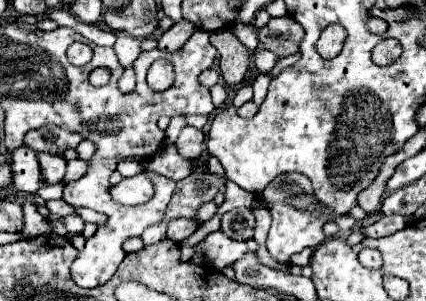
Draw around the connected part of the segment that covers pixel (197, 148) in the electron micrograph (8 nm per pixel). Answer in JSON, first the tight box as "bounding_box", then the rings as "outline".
{"bounding_box":[176,126,204,162],"outline":[[[186,126],[176,140],[176,148],[182,158],[188,158],[190,162],[198,162],[198,158],[204,152],[204,132],[198,128]]]}

